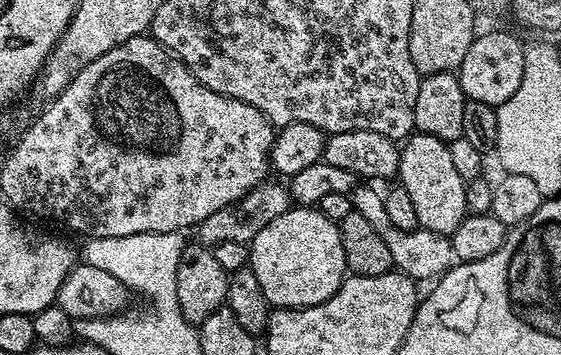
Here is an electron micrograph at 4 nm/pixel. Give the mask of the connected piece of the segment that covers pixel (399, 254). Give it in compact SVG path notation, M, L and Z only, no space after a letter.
M357 185L350 195L352 207L373 225L374 232L377 232L378 236L385 241L386 248L390 251L393 267L399 273L418 282L426 278L435 279L445 270L451 269L455 259L451 239L447 235L434 233L421 227L410 231L401 231L400 228L396 228L388 218L383 193L370 186L373 185Z

